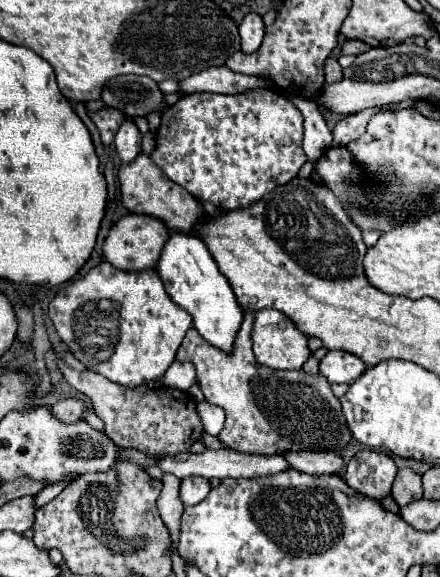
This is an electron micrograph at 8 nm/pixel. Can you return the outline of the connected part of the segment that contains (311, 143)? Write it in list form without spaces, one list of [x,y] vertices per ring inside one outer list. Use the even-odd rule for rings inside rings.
[[[294,98],[294,104],[298,106],[298,110],[303,115],[303,149],[308,154],[308,162],[302,166],[302,170],[298,172],[300,178],[308,178],[312,174],[312,166],[314,160],[320,158],[330,146],[332,146],[332,132],[328,130],[324,118],[318,112],[318,106],[314,100],[306,100],[306,98]]]

